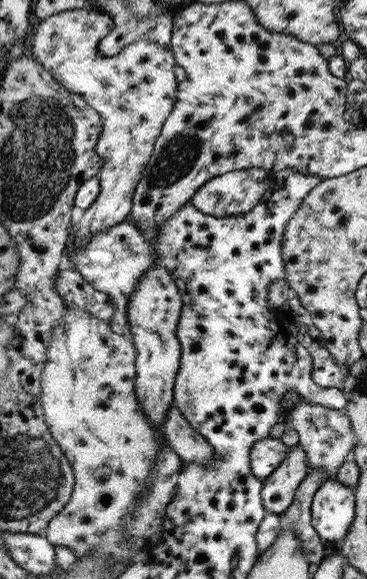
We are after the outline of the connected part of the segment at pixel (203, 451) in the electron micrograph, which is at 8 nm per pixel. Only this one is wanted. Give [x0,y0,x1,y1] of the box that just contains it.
[166,406,218,466]

